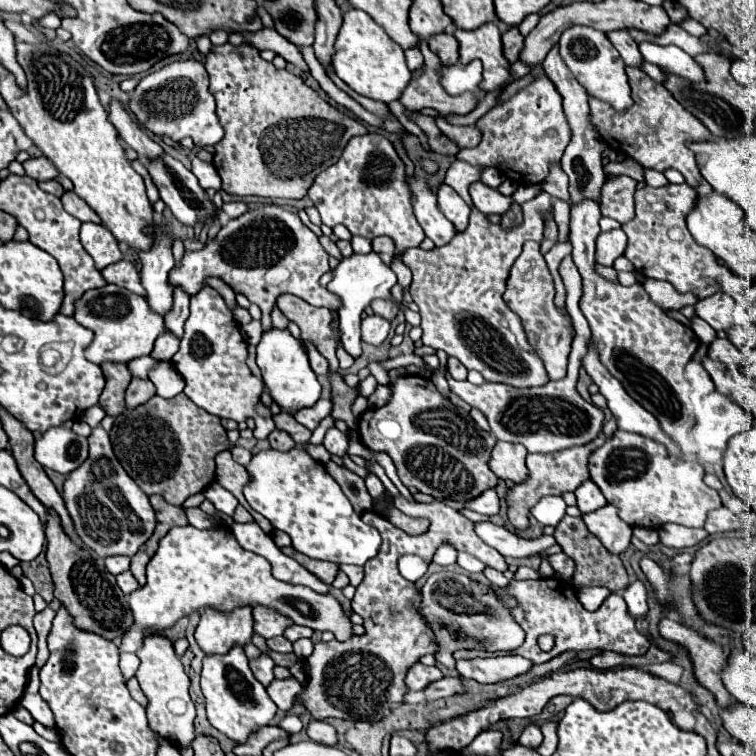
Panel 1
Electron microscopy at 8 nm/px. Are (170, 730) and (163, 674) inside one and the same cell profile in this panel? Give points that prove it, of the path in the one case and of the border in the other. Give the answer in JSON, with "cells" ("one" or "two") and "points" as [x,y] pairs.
{"cells":"one","points":[[165,724]]}

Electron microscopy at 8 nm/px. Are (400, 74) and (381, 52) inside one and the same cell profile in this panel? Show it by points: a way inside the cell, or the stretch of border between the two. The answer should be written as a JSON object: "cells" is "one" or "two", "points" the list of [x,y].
{"cells":"one","points":[[401,72]]}

